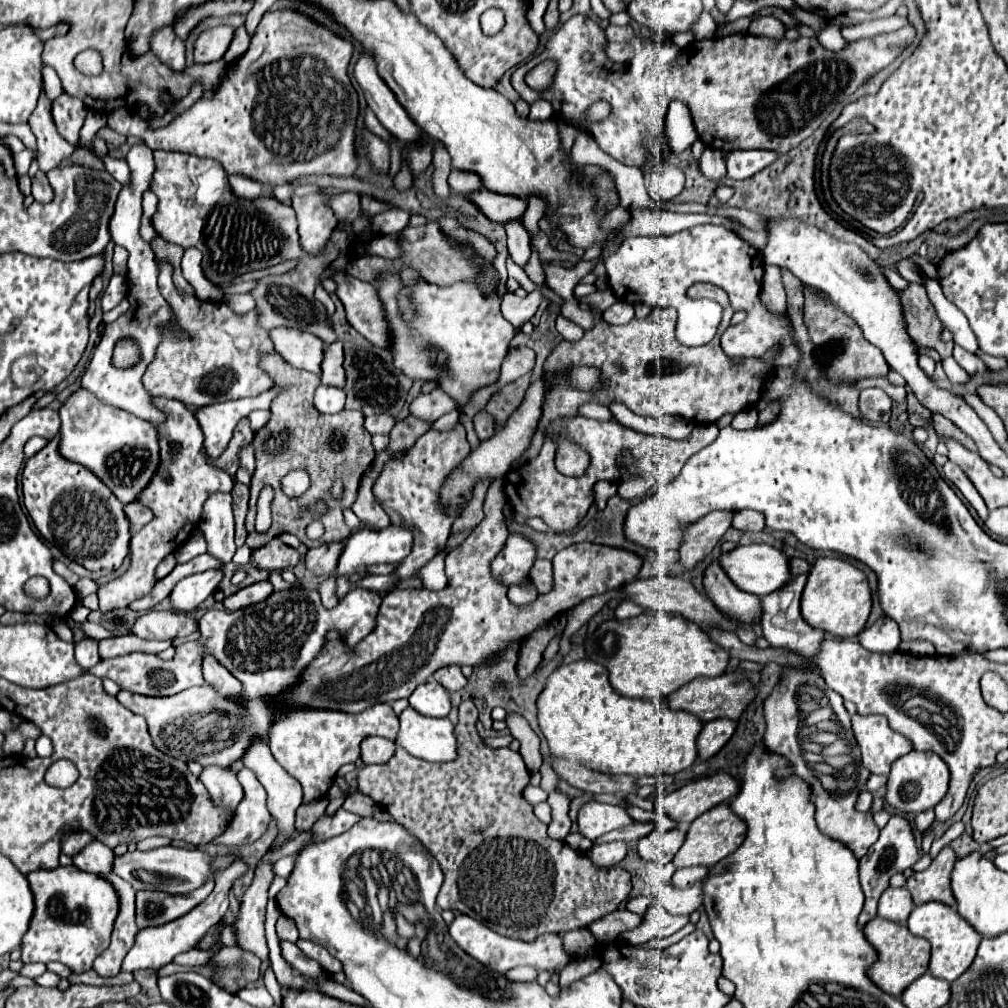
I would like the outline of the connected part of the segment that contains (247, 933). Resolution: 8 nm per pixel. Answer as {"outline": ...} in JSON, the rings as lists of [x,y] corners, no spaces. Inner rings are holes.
{"outline":[[[263,859],[255,865],[255,877],[249,889],[243,895],[241,909],[235,921],[239,947],[253,952],[261,961],[269,961],[269,949],[265,943],[265,907],[267,907],[267,891],[271,887],[275,873],[273,863]]]}

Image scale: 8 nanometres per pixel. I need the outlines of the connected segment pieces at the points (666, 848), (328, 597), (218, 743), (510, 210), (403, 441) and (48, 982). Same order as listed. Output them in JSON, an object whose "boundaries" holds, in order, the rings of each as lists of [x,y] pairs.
{"boundaries":[[[[675,827],[671,833],[649,833],[647,837],[637,841],[637,853],[645,861],[659,861],[659,863],[671,863],[675,851],[685,839],[685,827]]],[[[333,575],[331,577],[327,577],[325,581],[321,581],[319,585],[317,585],[317,591],[319,591],[319,595],[321,595],[321,601],[323,601],[323,605],[325,607],[335,607],[337,603],[339,603],[339,599],[335,597],[335,585],[333,585]]],[[[209,685],[191,687],[171,697],[145,697],[129,691],[119,691],[117,701],[129,711],[147,719],[153,745],[161,753],[187,763],[197,761],[203,767],[229,767],[233,761],[241,759],[241,753],[245,751],[245,745],[249,745],[249,739],[253,735],[267,737],[269,729],[269,709],[265,709],[261,701],[245,701],[245,705],[225,701],[223,697],[217,697],[217,693]]],[[[481,189],[475,191],[471,195],[467,195],[475,205],[479,205],[479,209],[493,221],[503,223],[505,219],[513,219],[513,217],[521,217],[527,209],[527,199],[525,197],[517,197],[517,195],[501,195],[501,193],[493,193],[489,189]]],[[[407,417],[403,421],[397,421],[389,433],[389,447],[383,455],[391,453],[391,451],[399,451],[399,449],[409,449],[429,427],[431,427],[431,423],[415,421],[415,417]]],[[[45,971],[41,977],[35,979],[35,983],[41,987],[57,987],[61,981],[61,977],[57,973],[51,973],[51,971]]]]}

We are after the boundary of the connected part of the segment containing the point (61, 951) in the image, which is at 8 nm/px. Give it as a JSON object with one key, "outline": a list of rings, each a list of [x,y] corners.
{"outline":[[[75,865],[57,867],[51,871],[47,871],[47,869],[33,871],[27,875],[27,881],[31,885],[33,899],[35,899],[35,913],[33,913],[29,929],[21,941],[21,961],[23,963],[59,961],[59,963],[65,963],[67,967],[71,967],[75,973],[89,971],[95,957],[103,949],[107,949],[107,943],[111,937],[113,921],[117,917],[117,893],[115,893],[115,889],[111,889],[111,885],[105,879],[91,875],[91,873],[85,873],[85,871],[79,871],[79,869],[75,869]]]}

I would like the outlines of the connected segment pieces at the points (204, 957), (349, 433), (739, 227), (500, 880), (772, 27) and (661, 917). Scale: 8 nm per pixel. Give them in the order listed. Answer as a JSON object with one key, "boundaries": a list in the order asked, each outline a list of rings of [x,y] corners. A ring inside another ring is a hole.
{"boundaries":[[[[195,948],[188,952],[181,953],[177,955],[173,962],[181,965],[190,965],[190,966],[198,966],[203,965],[211,959],[213,955],[216,953],[213,953],[213,951],[200,951],[199,949]]],[[[265,353],[259,359],[259,365],[265,373],[269,373],[269,377],[275,381],[275,387],[279,389],[279,395],[273,399],[271,403],[271,417],[269,421],[255,433],[253,437],[253,451],[255,451],[255,475],[251,479],[251,499],[249,499],[249,513],[247,513],[247,545],[251,549],[259,549],[265,543],[269,543],[273,537],[281,535],[283,531],[289,531],[293,535],[297,535],[309,549],[311,547],[321,547],[321,545],[331,545],[331,543],[339,543],[341,539],[345,539],[351,529],[343,523],[343,509],[351,507],[357,499],[357,489],[359,489],[359,479],[361,475],[367,471],[369,463],[375,459],[375,451],[371,445],[371,435],[365,433],[363,427],[363,415],[357,411],[347,411],[343,409],[337,415],[323,415],[313,407],[313,391],[319,385],[319,377],[315,373],[303,371],[303,369],[295,369],[291,367],[285,359],[281,359],[275,353]],[[293,461],[299,461],[299,469],[305,469],[309,473],[311,485],[307,489],[307,493],[303,493],[301,497],[293,499],[287,497],[281,491],[281,479],[293,471]],[[341,479],[343,481],[343,497],[335,499],[331,495],[331,485]],[[265,485],[271,485],[275,491],[275,499],[271,505],[273,511],[273,523],[269,527],[269,531],[259,533],[255,529],[255,501],[259,495],[259,489],[263,489]],[[317,499],[325,499],[329,505],[329,513],[323,517],[323,525],[325,525],[325,535],[319,541],[311,541],[305,535],[305,527],[309,525],[309,521],[313,519],[313,515],[303,515],[299,517],[301,507],[317,501]]],[[[734,221],[736,225],[736,232],[749,244],[756,247],[759,250],[763,250],[768,242],[766,231],[752,231],[744,225]]],[[[473,701],[459,705],[459,723],[455,725],[457,759],[449,763],[427,763],[409,755],[397,747],[395,757],[383,765],[365,765],[359,769],[357,789],[369,795],[379,807],[383,807],[399,825],[409,829],[439,861],[445,881],[437,897],[437,907],[459,911],[477,919],[489,929],[505,935],[519,937],[521,941],[533,941],[545,933],[565,933],[583,929],[597,919],[617,911],[617,907],[629,897],[631,877],[621,867],[599,869],[591,865],[587,855],[571,849],[565,841],[555,841],[547,835],[547,825],[533,815],[533,807],[523,799],[523,789],[529,783],[529,771],[517,751],[509,747],[489,749],[481,743],[475,729],[477,707]],[[469,857],[469,871],[461,877],[461,865]]],[[[759,17],[759,19],[751,21],[751,25],[749,25],[749,33],[771,37],[773,41],[783,41],[785,31],[787,31],[787,27],[775,17]]],[[[649,907],[645,913],[645,925],[641,925],[641,929],[621,933],[621,939],[631,945],[643,945],[653,937],[659,937],[659,939],[669,937],[679,929],[683,929],[687,923],[689,919],[685,915],[669,915],[663,909]]]]}

